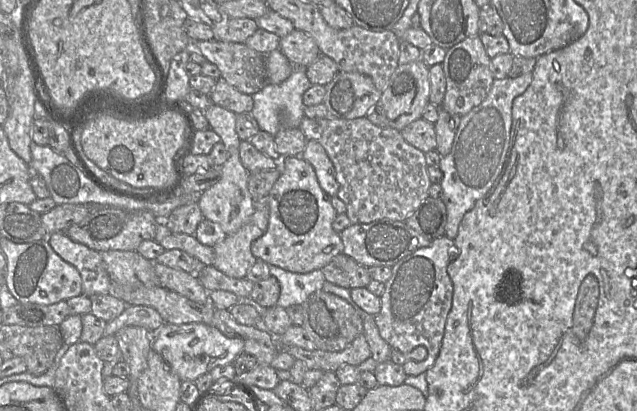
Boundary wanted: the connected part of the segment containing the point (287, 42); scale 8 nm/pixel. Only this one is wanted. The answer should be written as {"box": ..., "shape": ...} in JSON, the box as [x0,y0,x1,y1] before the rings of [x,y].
{"box":[278,29,321,68],"shape":[[[297,29],[281,38],[278,50],[282,52],[295,68],[306,68],[321,55],[314,39]]]}

